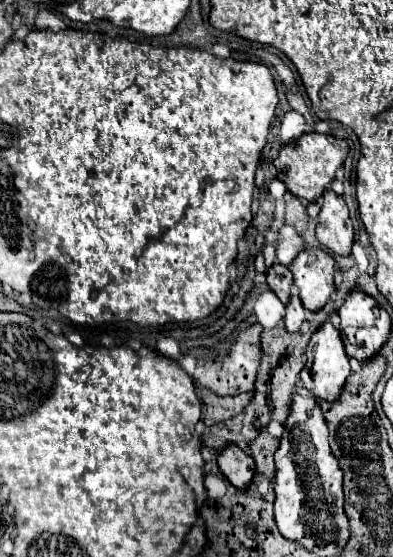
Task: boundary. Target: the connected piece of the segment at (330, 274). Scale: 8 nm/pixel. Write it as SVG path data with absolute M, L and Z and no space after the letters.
M304 249L290 265L294 283L300 289L300 299L306 309L318 311L334 291L334 259L320 249Z

